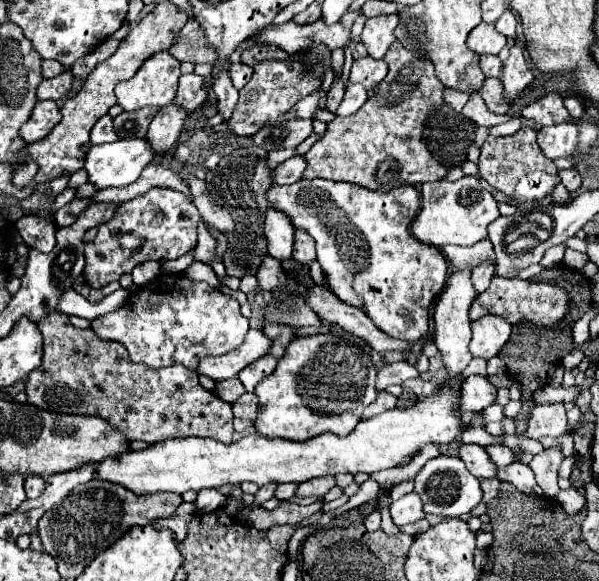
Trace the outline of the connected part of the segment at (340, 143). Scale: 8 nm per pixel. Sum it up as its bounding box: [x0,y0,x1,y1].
[303,42,449,192]

